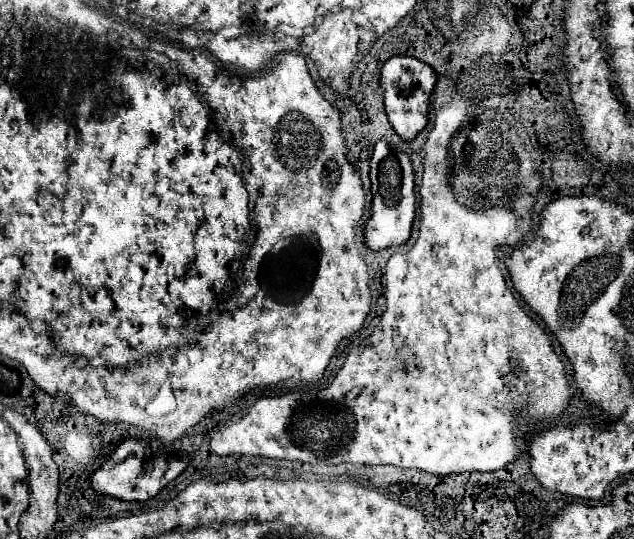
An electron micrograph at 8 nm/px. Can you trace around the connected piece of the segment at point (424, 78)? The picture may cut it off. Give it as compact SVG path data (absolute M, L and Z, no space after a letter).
M393 56L385 62L383 74L381 74L381 88L385 96L385 110L389 116L389 122L393 130L403 140L413 140L425 126L427 126L427 110L429 110L429 98L435 88L437 76L431 66L417 58L409 56Z

